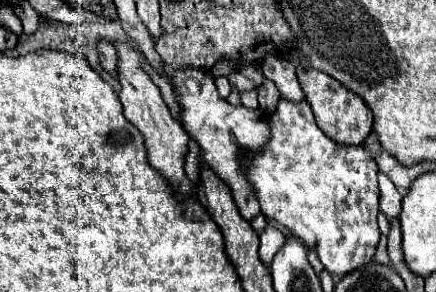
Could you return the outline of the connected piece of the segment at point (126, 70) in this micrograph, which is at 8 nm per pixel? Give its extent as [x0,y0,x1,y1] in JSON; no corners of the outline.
[114,41,194,197]

